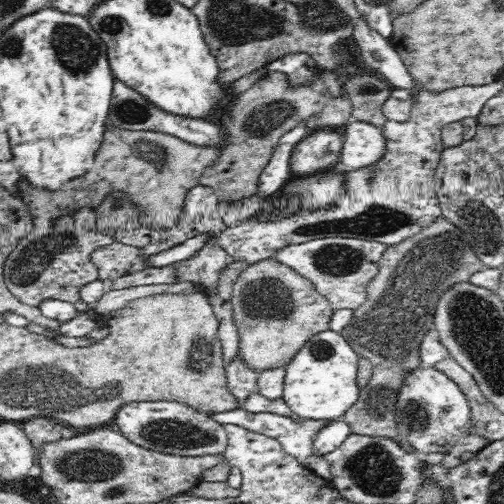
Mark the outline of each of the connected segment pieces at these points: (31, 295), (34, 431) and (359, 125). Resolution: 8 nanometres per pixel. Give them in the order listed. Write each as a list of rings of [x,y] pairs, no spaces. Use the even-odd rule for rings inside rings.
[[[67,216],[56,218],[50,234],[44,236],[30,231],[16,244],[4,264],[4,282],[16,298],[30,306],[38,307],[42,300],[74,303],[80,300],[80,288],[98,279],[98,267],[90,254],[114,241],[112,235],[78,228]]]
[[[33,417],[31,420],[22,422],[22,428],[31,440],[32,446],[35,447],[34,471],[40,469],[40,450],[50,442],[59,442],[61,440],[61,430],[63,424],[56,420],[48,418]]]
[[[351,119],[344,126],[341,162],[336,165],[343,172],[373,166],[384,157],[386,137],[382,128],[368,121]]]

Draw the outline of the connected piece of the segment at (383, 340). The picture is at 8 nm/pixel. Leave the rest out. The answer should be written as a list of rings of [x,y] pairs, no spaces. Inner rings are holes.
[[[442,216],[436,218],[432,225],[420,230],[420,234],[414,234],[400,244],[388,245],[379,260],[378,274],[368,282],[366,302],[354,310],[350,324],[339,332],[358,353],[359,358],[368,358],[372,362],[374,370],[368,385],[361,390],[356,405],[346,410],[341,417],[353,434],[388,438],[403,445],[408,452],[417,453],[412,445],[404,442],[395,420],[395,406],[402,382],[408,374],[412,374],[412,370],[423,366],[419,348],[424,335],[434,328],[433,316],[440,295],[456,283],[469,281],[475,272],[484,269],[486,265],[478,259],[461,230]]]

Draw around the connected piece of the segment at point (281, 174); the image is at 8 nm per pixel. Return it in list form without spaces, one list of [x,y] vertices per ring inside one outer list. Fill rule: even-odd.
[[[304,122],[299,123],[292,130],[289,130],[286,134],[283,134],[279,138],[277,148],[274,150],[274,154],[270,163],[264,168],[264,172],[260,174],[260,180],[258,180],[258,194],[262,200],[271,200],[289,180],[290,166],[292,152],[296,148],[303,138],[306,138],[306,125]]]

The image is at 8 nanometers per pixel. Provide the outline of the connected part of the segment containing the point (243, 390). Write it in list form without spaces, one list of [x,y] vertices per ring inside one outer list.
[[[240,357],[234,358],[232,362],[225,366],[225,372],[227,375],[227,386],[231,391],[231,394],[239,400],[238,408],[242,409],[242,402],[259,391],[257,387],[257,381],[259,378],[259,372],[254,368],[251,368],[248,363],[241,360]]]

